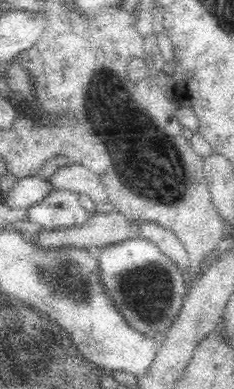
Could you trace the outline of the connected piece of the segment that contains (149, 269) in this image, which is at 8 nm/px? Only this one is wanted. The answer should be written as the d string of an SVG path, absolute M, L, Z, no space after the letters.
M137 237L95 251L106 288L131 327L149 334L167 331L178 316L187 287L178 265L171 262L155 244Z

